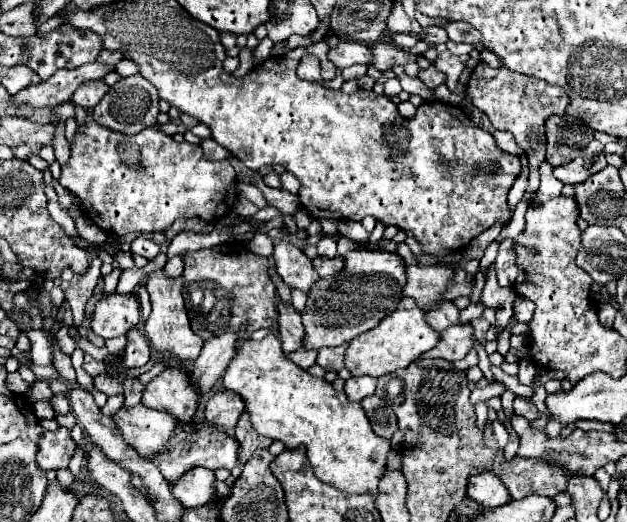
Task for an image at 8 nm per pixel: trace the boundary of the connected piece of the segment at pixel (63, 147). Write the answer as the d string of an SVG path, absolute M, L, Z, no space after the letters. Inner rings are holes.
M55 123L55 139L53 139L53 149L55 149L55 159L65 165L69 159L69 143L65 139L65 123Z

